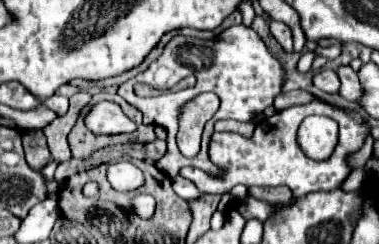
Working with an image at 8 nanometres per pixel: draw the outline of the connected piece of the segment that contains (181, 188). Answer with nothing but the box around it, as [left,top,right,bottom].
[172,175,204,201]

